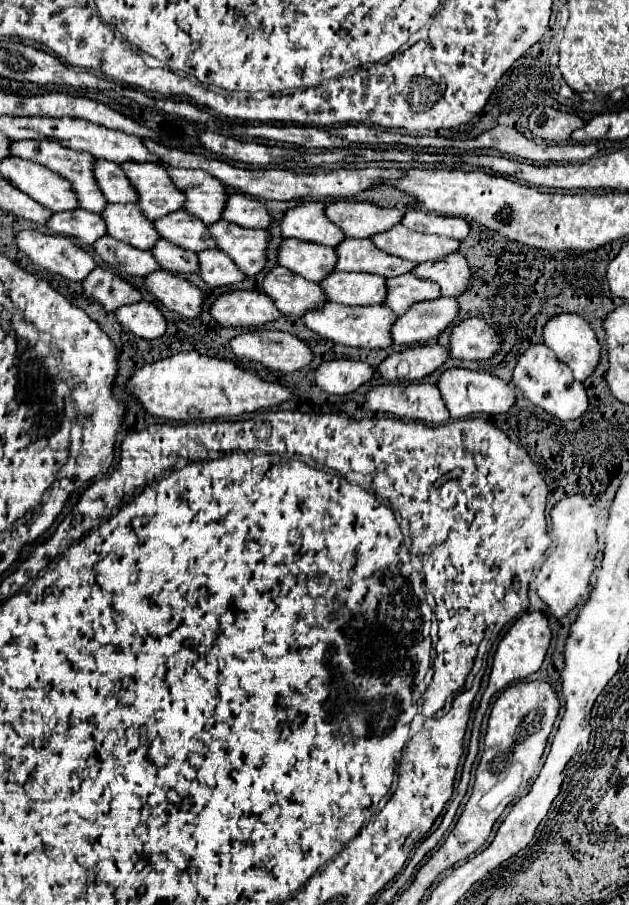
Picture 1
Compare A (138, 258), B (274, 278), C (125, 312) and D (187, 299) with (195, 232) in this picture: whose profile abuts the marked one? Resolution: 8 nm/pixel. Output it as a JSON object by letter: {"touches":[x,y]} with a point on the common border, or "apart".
{"A":"apart","B":"apart","C":"apart","D":"apart"}

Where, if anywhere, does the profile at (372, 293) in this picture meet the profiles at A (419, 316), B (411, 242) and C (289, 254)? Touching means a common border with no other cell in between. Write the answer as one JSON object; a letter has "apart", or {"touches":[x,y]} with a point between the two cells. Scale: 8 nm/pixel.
{"A":"apart","B":"apart","C":{"touches":[325,276]}}

